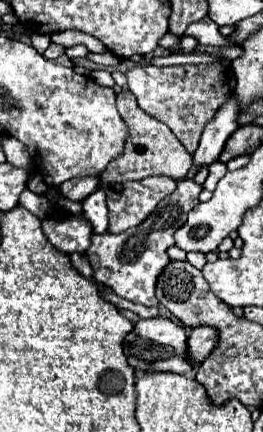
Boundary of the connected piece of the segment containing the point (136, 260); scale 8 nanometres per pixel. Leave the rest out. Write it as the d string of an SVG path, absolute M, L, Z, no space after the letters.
M179 180L175 192L161 200L155 208L155 212L151 212L147 216L145 222L141 222L135 228L129 228L121 234L93 234L91 238L91 246L87 248L85 256L93 268L93 278L97 282L103 282L105 286L109 286L117 296L131 300L135 304L143 304L143 306L157 306L157 298L155 298L155 280L161 274L161 270L167 266L167 248L173 246L173 234L179 226L183 226L183 222L187 220L187 212L199 204L199 192L203 190L201 184L197 184L195 180Z

